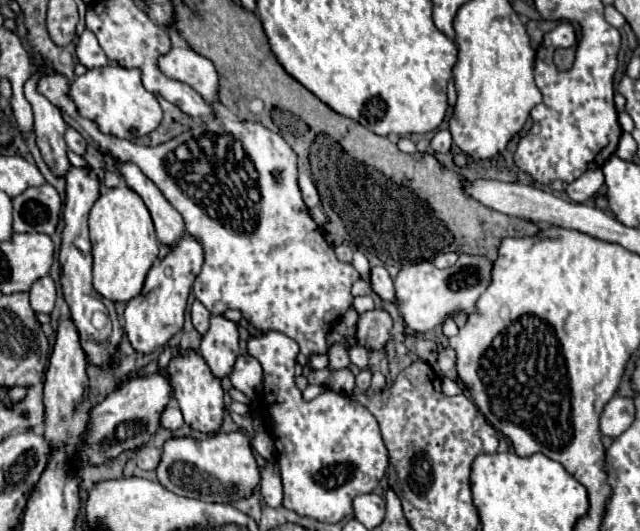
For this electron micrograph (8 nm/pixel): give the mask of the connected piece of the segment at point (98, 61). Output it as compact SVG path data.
M85 29L83 35L79 37L77 41L77 57L79 57L79 63L85 65L87 69L95 69L95 67L103 67L109 63L107 55L103 53L97 37Z

